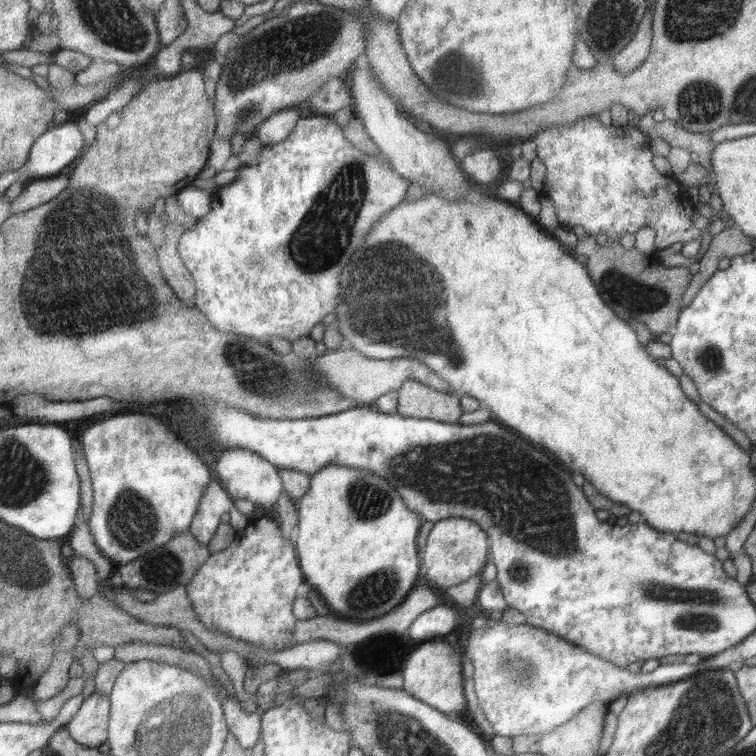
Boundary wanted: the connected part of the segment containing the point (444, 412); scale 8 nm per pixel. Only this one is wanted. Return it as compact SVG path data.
M410 380L400 391L400 414L410 418L432 419L456 424L464 415L457 394L430 388Z

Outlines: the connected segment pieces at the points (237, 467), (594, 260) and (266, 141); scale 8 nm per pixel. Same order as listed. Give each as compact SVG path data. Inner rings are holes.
M234 448L234 450L222 450L219 452L217 469L220 480L225 488L230 491L235 500L250 500L259 505L266 513L277 510L280 498L284 496L285 481L281 476L280 468L262 457L262 454L250 450L250 448Z
M595 235L577 240L574 252L585 258L586 268L598 293L612 310L625 320L635 318L646 324L654 337L672 332L679 319L680 301L693 279L688 267L666 267L657 254L648 255L638 248L624 248L619 242L600 246Z
M298 107L284 109L272 115L270 120L264 121L258 129L257 136L263 145L281 144L294 133L300 119L302 119L302 112Z

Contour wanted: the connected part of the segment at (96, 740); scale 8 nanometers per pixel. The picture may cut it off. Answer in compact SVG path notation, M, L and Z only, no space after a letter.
M96 690L66 727L80 744L102 749L109 742L112 714L113 696Z

